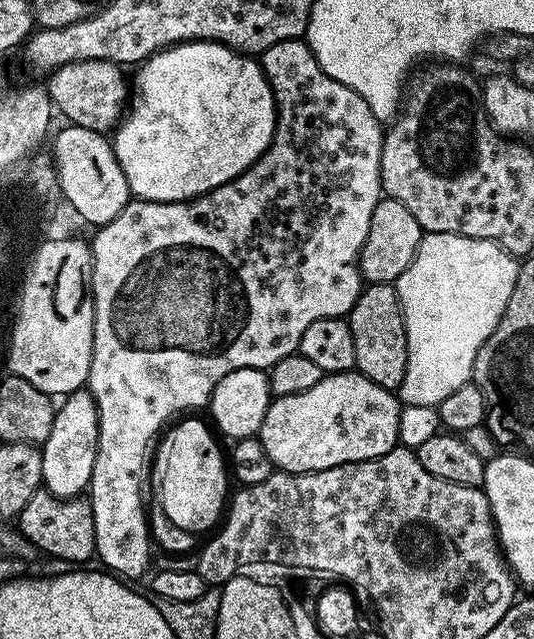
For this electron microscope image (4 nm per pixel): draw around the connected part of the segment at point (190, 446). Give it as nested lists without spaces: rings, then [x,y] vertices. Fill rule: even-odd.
[[[186,416],[178,420],[183,422],[175,421],[157,443],[156,458],[158,454],[158,470],[162,473],[162,479],[158,482],[156,498],[178,527],[198,536],[201,530],[213,531],[223,517],[228,502],[228,462],[224,450],[222,454],[218,447],[219,439],[215,431],[194,417],[198,416]]]

